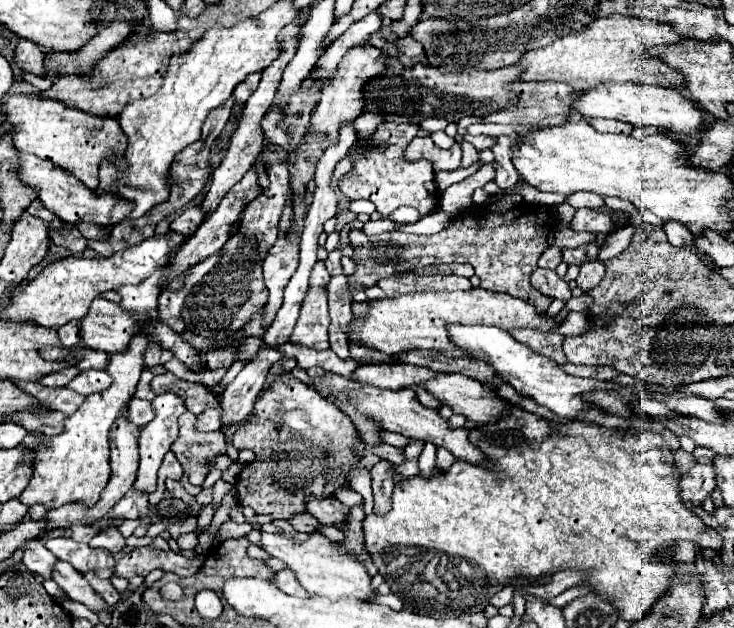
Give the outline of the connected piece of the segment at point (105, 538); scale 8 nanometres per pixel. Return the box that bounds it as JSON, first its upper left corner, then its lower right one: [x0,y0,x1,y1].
[90,528,126,554]

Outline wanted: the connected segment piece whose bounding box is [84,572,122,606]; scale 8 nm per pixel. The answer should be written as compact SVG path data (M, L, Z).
M90 572L90 574L84 574L84 578L90 582L90 586L110 604L110 606L116 606L118 602L120 602L120 592L110 584L110 580L102 580L102 578L98 578L94 572Z

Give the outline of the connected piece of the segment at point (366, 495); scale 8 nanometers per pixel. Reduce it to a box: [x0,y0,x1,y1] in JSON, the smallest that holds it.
[348,464,374,515]

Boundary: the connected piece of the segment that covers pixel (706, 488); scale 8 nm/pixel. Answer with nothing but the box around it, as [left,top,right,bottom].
[682,458,716,508]

